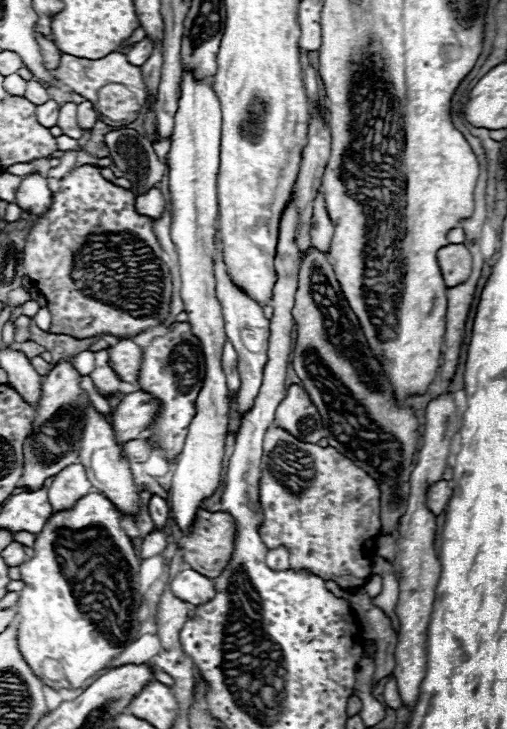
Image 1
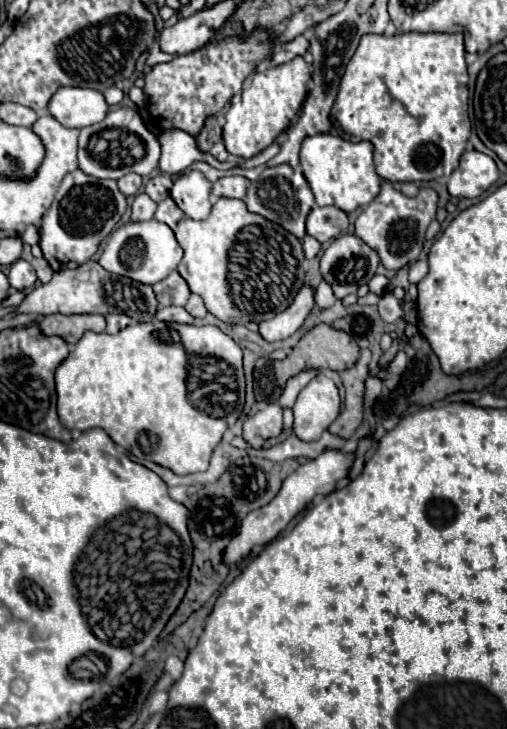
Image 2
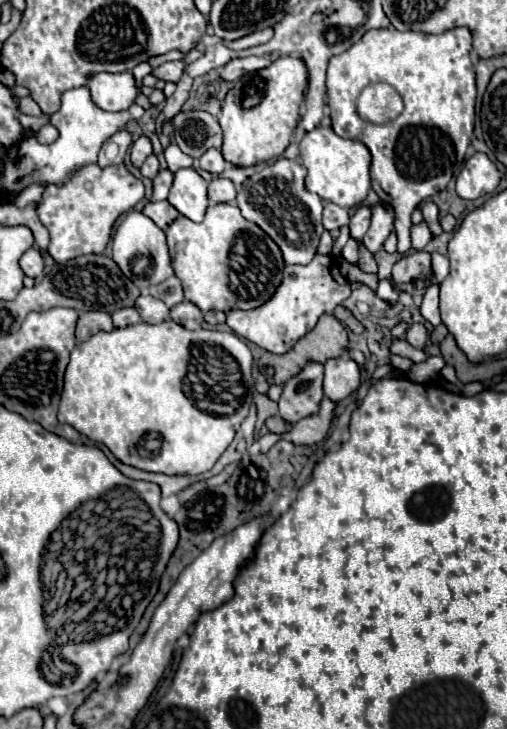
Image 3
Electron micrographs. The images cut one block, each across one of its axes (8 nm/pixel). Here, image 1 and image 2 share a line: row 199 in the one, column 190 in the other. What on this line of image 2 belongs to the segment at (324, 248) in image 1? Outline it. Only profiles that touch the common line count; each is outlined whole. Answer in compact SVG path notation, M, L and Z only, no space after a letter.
M160 306L156 310L156 318L162 322L182 322L182 324L196 324L198 322L180 306Z

